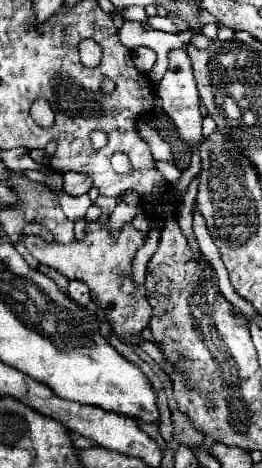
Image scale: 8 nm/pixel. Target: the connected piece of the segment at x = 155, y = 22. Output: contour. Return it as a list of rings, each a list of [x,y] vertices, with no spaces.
[[[150,17],[148,23],[150,23],[150,27],[160,29],[160,31],[170,31],[170,33],[178,31],[178,25],[170,17]]]

